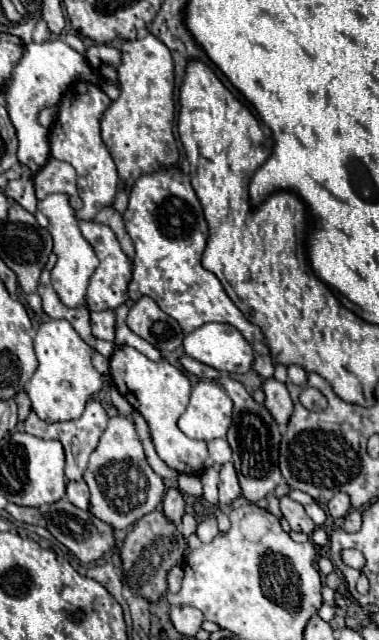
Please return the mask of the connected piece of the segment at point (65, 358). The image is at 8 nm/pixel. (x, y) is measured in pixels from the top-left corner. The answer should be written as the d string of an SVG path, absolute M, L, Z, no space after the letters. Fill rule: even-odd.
M48 320L36 332L34 350L40 364L26 384L26 392L32 400L32 410L36 412L36 416L46 422L80 418L86 402L104 386L100 380L100 372L92 366L90 360L92 346L88 346L78 336L68 320Z

